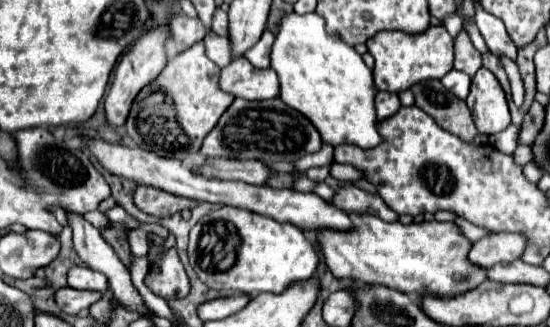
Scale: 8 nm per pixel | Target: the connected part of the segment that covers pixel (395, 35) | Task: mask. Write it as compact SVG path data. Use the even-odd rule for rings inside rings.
M443 24L429 26L429 30L421 34L407 34L401 30L383 30L369 38L367 48L375 58L373 80L377 90L385 92L401 92L409 86L429 80L429 78L443 78L453 68L453 38L445 30Z

